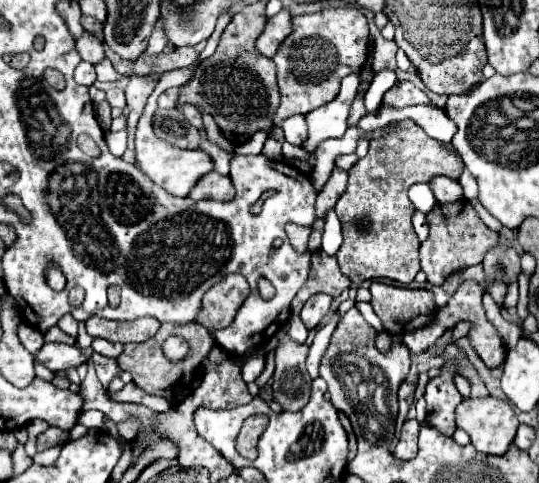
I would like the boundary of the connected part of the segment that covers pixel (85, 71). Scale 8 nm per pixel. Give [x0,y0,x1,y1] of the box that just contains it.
[74,61,96,87]

